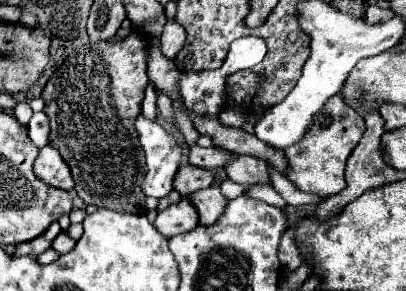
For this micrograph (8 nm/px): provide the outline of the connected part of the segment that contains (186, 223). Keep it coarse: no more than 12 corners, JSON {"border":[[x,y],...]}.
{"border":[[187,198],[155,218],[165,238],[193,230],[199,216]]}

